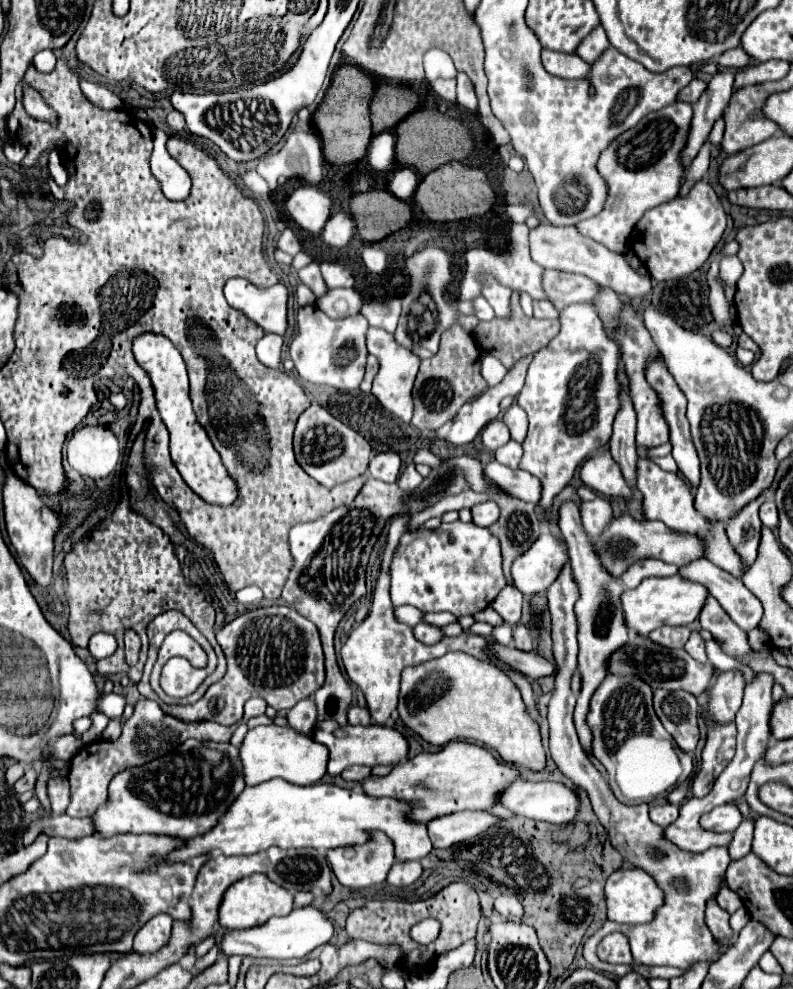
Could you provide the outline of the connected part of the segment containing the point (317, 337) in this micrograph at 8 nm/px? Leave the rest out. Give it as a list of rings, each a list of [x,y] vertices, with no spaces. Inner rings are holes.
[[[302,306],[298,310],[298,334],[290,344],[290,358],[306,382],[334,386],[338,390],[358,390],[364,378],[366,366],[366,330],[364,316],[350,316],[344,320],[332,320],[316,306]]]

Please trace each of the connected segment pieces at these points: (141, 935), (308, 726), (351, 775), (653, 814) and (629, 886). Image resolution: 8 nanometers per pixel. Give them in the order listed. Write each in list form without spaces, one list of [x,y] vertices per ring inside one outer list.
[[[160,914],[154,916],[148,924],[144,924],[144,928],[136,934],[134,938],[134,948],[132,952],[136,954],[154,954],[160,948],[168,946],[170,938],[172,938],[172,924],[174,920],[168,914]]]
[[[310,698],[298,702],[294,708],[288,710],[288,726],[300,734],[310,734],[316,724],[316,708]]]
[[[350,766],[344,770],[344,780],[352,780],[352,782],[360,782],[364,778],[368,778],[372,772],[370,766]]]
[[[674,804],[654,806],[654,808],[650,808],[650,818],[652,818],[652,822],[656,822],[658,826],[668,828],[668,826],[674,824],[676,818],[678,818],[678,806],[674,806]]]
[[[622,868],[606,880],[608,920],[620,924],[642,924],[652,920],[654,910],[664,902],[656,882],[638,868]]]

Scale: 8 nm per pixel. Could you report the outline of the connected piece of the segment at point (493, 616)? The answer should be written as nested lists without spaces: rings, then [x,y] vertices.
[[[488,606],[488,608],[484,608],[482,612],[478,612],[478,614],[474,614],[474,620],[476,622],[500,622],[500,624],[504,624],[504,620],[502,620],[502,616],[492,608],[492,606]]]

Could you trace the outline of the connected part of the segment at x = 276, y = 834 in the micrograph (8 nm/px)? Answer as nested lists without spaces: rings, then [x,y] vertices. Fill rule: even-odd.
[[[268,780],[256,788],[244,788],[244,792],[228,806],[218,824],[202,834],[186,840],[180,848],[160,856],[160,862],[186,862],[194,856],[212,856],[214,852],[224,856],[248,856],[270,846],[278,848],[318,848],[330,850],[338,846],[364,844],[368,830],[386,832],[396,848],[398,860],[420,860],[432,850],[432,842],[426,832],[426,824],[416,824],[406,818],[408,804],[392,798],[370,798],[362,792],[338,788],[330,784],[314,784],[308,788],[296,788],[286,780]]]

